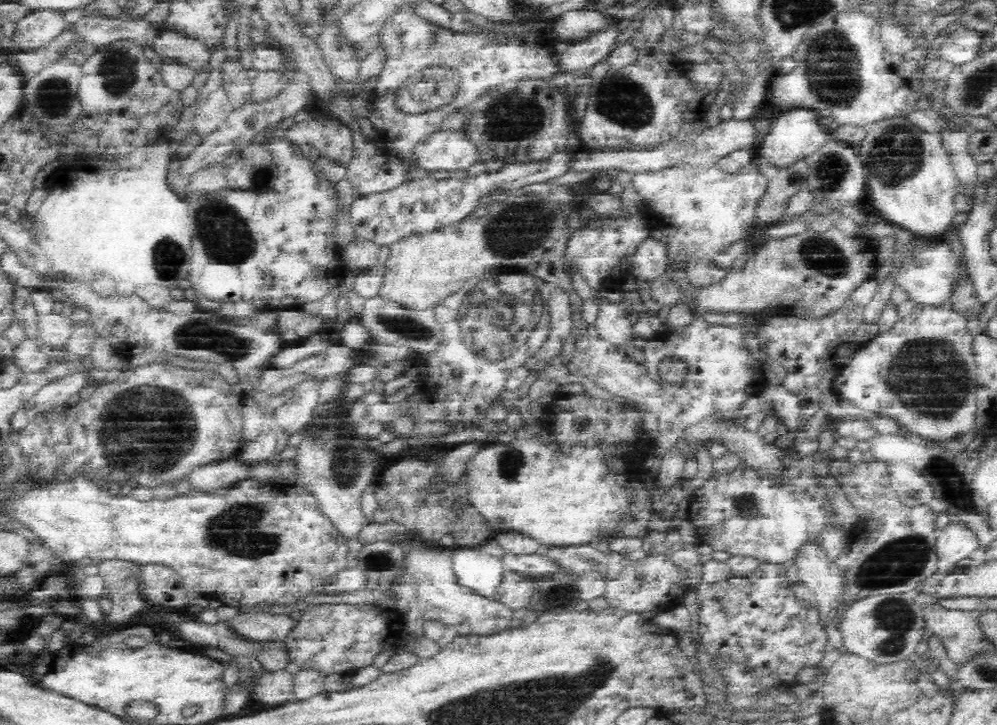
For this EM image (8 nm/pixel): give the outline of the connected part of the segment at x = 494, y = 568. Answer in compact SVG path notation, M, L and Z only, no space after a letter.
M491 546L454 550L451 552L451 565L458 584L488 599L493 597L497 584L508 575L500 564L496 549Z

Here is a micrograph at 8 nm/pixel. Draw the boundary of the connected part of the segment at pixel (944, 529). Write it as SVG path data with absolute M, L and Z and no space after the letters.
M945 516L938 526L935 550L943 567L956 569L979 550L977 535L962 524L964 519L951 520Z

